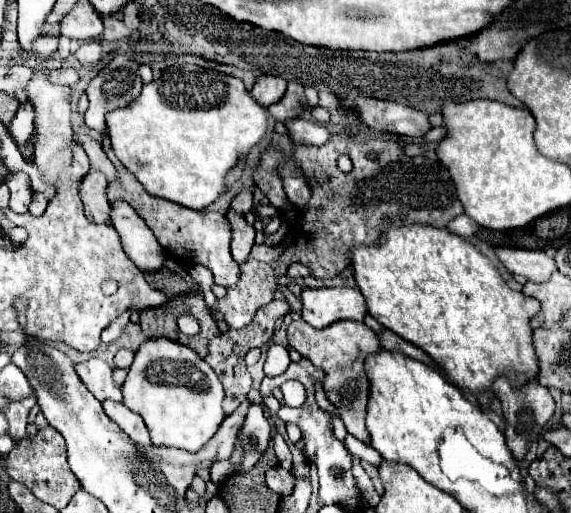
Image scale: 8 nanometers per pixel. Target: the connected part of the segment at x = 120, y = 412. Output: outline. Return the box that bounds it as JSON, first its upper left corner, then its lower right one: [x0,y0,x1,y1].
[104,402,152,446]

